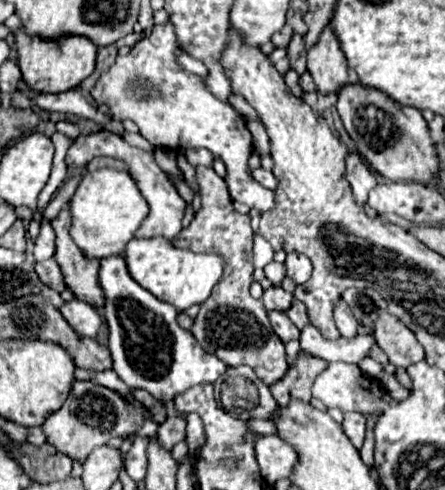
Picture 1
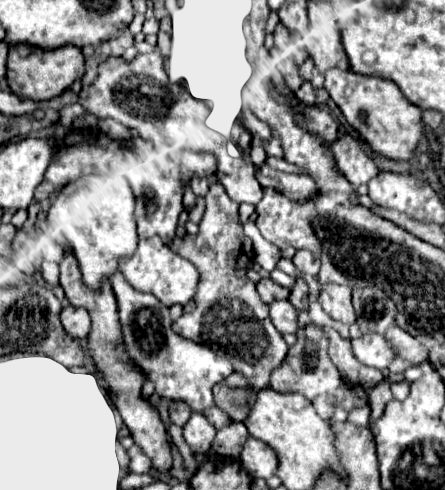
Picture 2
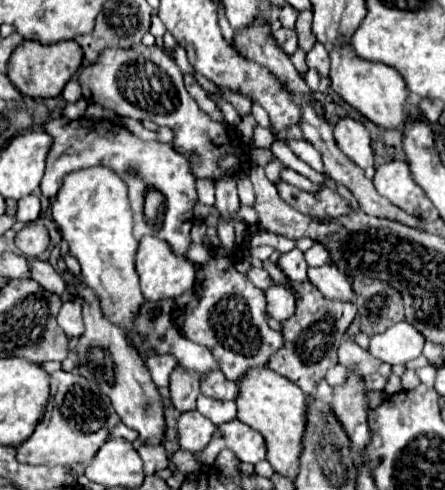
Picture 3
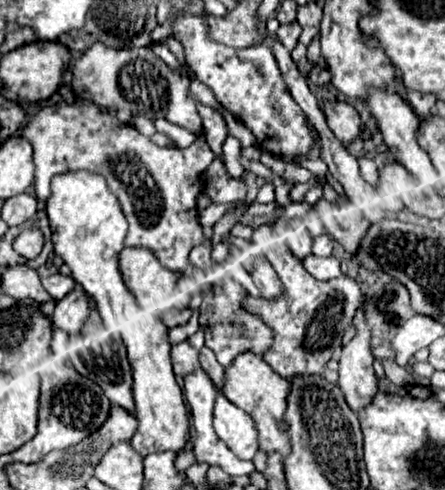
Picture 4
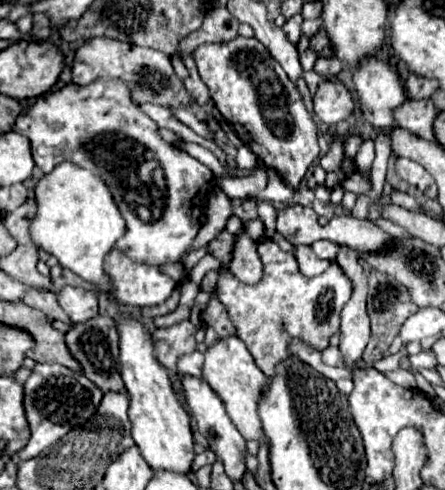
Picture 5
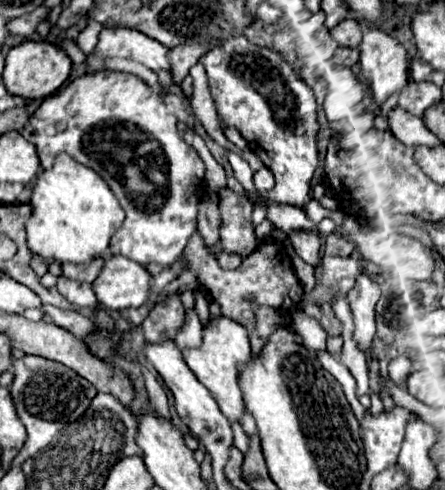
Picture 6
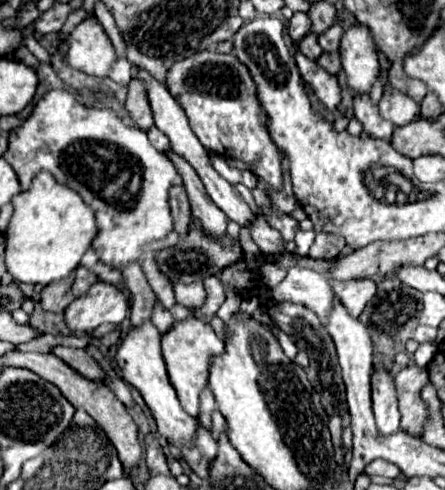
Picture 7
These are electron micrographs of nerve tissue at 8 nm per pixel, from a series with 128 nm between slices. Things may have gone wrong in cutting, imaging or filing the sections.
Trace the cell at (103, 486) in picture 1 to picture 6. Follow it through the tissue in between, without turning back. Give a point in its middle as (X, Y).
(129, 483)

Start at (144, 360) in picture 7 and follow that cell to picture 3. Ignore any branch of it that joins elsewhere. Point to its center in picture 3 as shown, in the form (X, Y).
(249, 446)

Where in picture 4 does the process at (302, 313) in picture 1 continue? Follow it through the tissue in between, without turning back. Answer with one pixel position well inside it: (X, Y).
(301, 243)

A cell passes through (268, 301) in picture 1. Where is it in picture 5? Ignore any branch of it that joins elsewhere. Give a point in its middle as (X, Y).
(221, 246)

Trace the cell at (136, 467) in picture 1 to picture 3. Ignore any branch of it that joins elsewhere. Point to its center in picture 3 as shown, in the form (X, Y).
(155, 459)

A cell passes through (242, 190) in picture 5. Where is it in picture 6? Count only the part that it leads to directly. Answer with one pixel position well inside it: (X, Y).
(264, 181)

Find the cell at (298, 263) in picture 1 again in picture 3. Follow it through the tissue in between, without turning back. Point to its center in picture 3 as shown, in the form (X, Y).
(318, 256)

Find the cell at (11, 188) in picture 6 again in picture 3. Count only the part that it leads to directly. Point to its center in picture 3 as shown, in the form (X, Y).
(29, 208)

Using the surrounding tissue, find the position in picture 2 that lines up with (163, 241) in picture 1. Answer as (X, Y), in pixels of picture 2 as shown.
(157, 240)

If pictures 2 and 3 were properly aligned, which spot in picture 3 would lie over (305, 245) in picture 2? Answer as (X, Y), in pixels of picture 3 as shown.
(307, 242)

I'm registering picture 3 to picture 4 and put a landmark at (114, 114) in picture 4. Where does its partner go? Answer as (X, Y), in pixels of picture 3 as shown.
(118, 112)

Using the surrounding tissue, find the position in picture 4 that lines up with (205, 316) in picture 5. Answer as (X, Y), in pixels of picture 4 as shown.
(208, 313)

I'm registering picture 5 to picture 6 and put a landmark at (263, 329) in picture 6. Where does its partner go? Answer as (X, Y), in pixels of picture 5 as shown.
(259, 332)

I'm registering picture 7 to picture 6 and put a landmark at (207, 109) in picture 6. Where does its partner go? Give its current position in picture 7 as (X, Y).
(184, 122)

